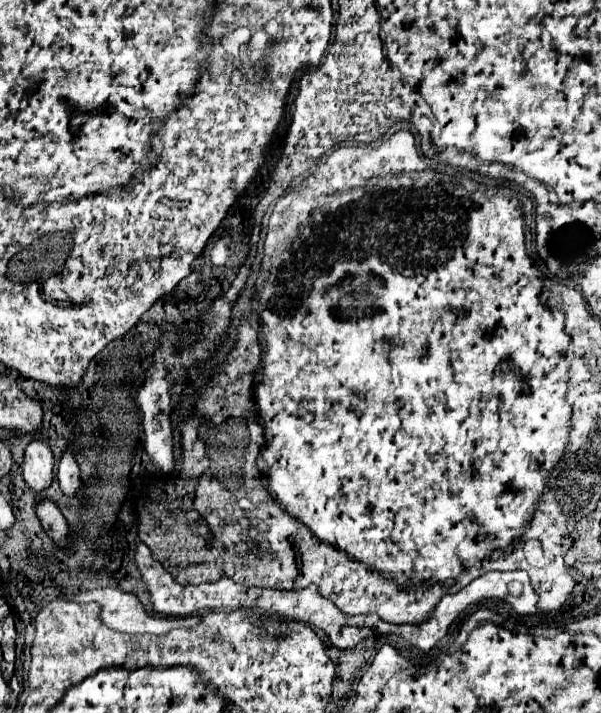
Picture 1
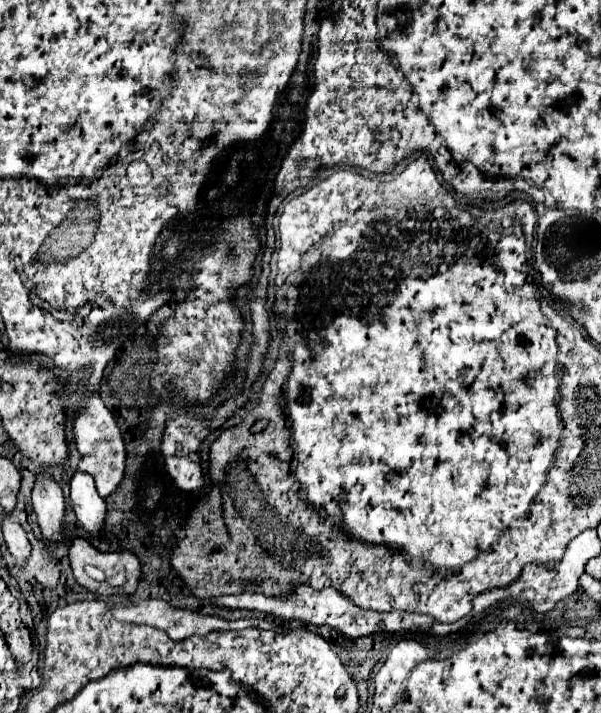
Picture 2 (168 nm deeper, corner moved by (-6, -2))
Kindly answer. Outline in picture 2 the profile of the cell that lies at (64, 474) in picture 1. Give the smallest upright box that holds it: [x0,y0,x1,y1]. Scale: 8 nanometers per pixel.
[71,471,105,535]

